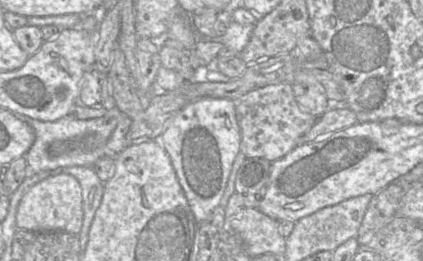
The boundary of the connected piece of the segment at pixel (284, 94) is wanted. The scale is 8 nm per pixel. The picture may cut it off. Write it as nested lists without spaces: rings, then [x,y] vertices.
[[[288,83],[264,86],[236,98],[233,102],[241,133],[240,153],[247,158],[264,158],[270,162],[283,158],[299,144],[300,138],[318,120],[318,117],[299,106],[293,87]]]

